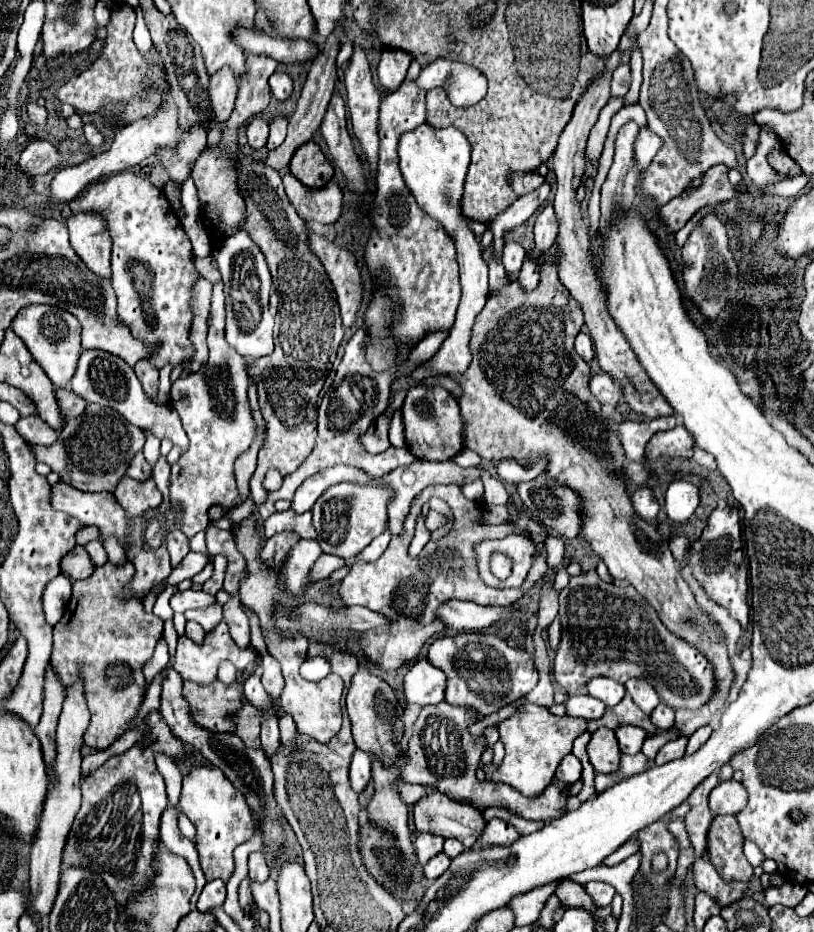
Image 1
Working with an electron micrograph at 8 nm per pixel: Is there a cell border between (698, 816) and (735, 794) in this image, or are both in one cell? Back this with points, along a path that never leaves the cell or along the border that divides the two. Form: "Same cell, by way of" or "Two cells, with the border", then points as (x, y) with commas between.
Two cells, with the border (715, 815), (713, 815), (713, 812), (710, 810), (709, 807), (709, 795), (710, 792), (719, 784), (719, 781)

